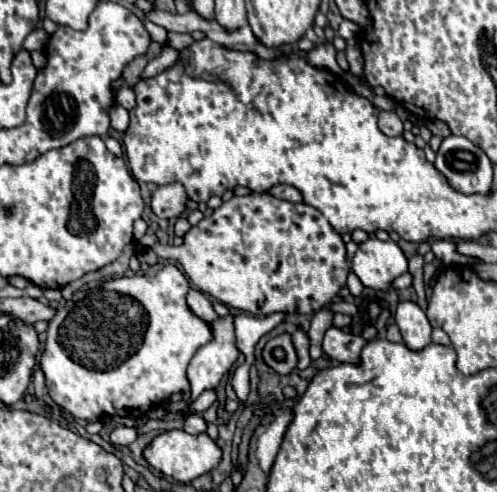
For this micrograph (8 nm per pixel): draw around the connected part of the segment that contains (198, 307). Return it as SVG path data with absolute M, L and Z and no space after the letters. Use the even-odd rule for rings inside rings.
M190 289L186 301L188 301L190 311L192 311L194 315L198 315L200 319L204 319L206 323L216 323L216 321L220 319L220 317L216 315L212 303L208 301L208 297L206 297L202 291L198 291L198 289Z

